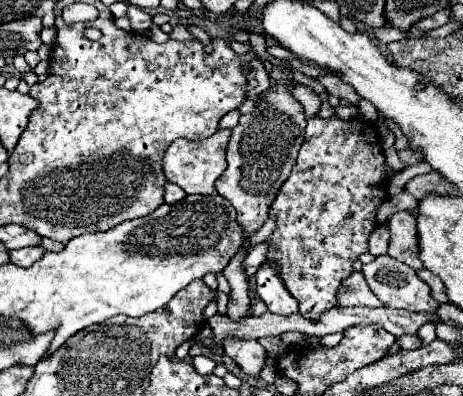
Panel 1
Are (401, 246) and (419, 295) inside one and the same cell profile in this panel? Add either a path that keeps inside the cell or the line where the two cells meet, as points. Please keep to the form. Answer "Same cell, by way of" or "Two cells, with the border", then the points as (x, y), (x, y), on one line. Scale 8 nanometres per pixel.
Two cells, with the border (388, 253), (389, 256), (404, 262), (407, 266), (417, 271)

